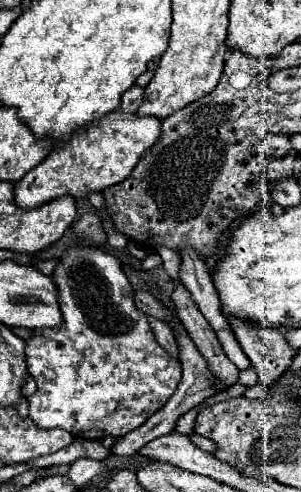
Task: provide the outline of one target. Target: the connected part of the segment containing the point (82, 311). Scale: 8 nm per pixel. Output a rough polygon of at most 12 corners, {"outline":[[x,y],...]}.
{"outline":[[121,263],[57,265],[29,417],[79,439],[143,425],[181,380]]}

